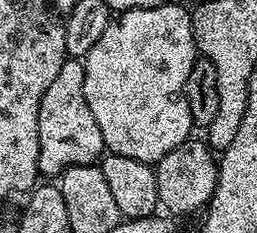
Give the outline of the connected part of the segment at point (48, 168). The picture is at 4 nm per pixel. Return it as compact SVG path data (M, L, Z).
M66 59L54 75L54 83L46 87L38 107L38 167L48 179L59 178L60 172L71 165L90 165L99 162L105 152L102 131L94 123L90 103L84 94L84 63L80 59Z

